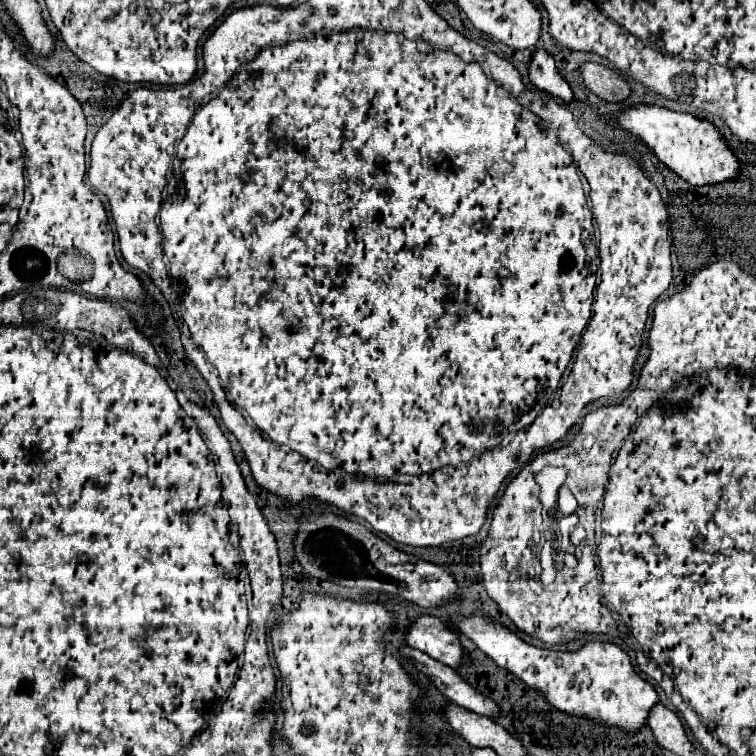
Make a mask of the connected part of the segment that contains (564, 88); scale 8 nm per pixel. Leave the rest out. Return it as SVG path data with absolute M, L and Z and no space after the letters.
M537 50L535 52L535 56L531 60L531 66L529 66L529 78L543 92L549 92L553 96L559 96L565 102L571 102L573 100L571 88L559 76L553 58L547 52L543 52L543 50Z

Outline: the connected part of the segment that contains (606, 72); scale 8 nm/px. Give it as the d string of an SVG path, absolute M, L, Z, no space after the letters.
M585 62L581 66L581 76L583 76L587 88L605 102L617 104L617 102L627 100L631 94L629 82L619 72L607 68L607 66Z

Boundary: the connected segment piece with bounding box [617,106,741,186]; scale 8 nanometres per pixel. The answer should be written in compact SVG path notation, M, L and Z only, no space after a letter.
M637 106L623 110L617 122L621 128L645 140L645 144L659 156L659 160L665 166L669 166L675 174L679 174L693 186L723 184L739 176L741 170L739 158L733 154L717 126L705 118L673 112L659 106Z

